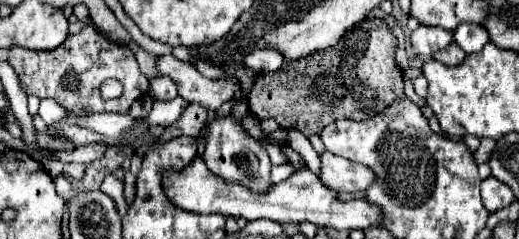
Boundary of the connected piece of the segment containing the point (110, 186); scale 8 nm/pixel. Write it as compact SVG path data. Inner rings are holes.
M110 173L110 175L104 177L100 189L116 201L118 213L124 217L124 213L126 213L126 209L128 209L128 207L126 207L126 197L124 197L124 183L122 183L118 177L114 177L114 175Z

